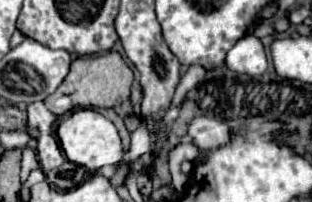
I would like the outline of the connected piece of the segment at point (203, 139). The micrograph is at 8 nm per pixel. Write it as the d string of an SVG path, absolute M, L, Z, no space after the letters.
M196 117L188 125L188 135L200 151L210 151L214 147L228 143L230 133L232 129L228 125L224 125L222 121L214 121L210 117Z

